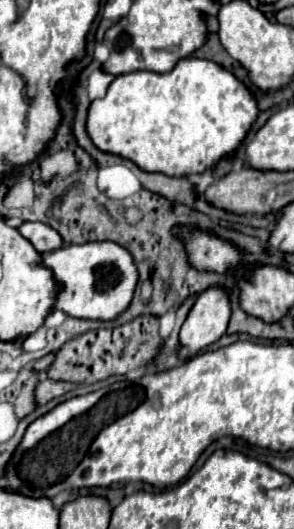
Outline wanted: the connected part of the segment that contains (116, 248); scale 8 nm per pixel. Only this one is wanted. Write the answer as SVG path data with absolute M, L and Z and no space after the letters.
M86 242L62 246L60 250L52 250L52 254L42 254L42 264L52 270L58 284L54 306L72 318L114 320L132 302L138 272L130 252L120 244Z

